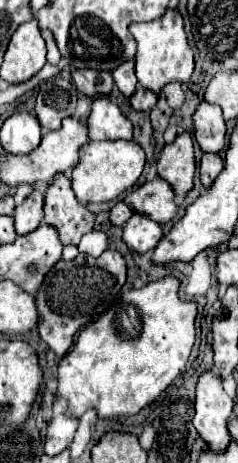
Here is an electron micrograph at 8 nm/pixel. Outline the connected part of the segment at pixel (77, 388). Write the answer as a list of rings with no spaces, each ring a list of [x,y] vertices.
[[[164,276],[146,284],[144,288],[130,290],[122,294],[122,298],[110,306],[96,322],[80,330],[74,346],[58,364],[58,394],[68,400],[68,410],[72,416],[80,418],[88,408],[94,408],[100,418],[138,414],[178,378],[196,342],[194,322],[198,314],[198,304],[192,300],[182,300],[178,296],[178,288],[178,278]]]

